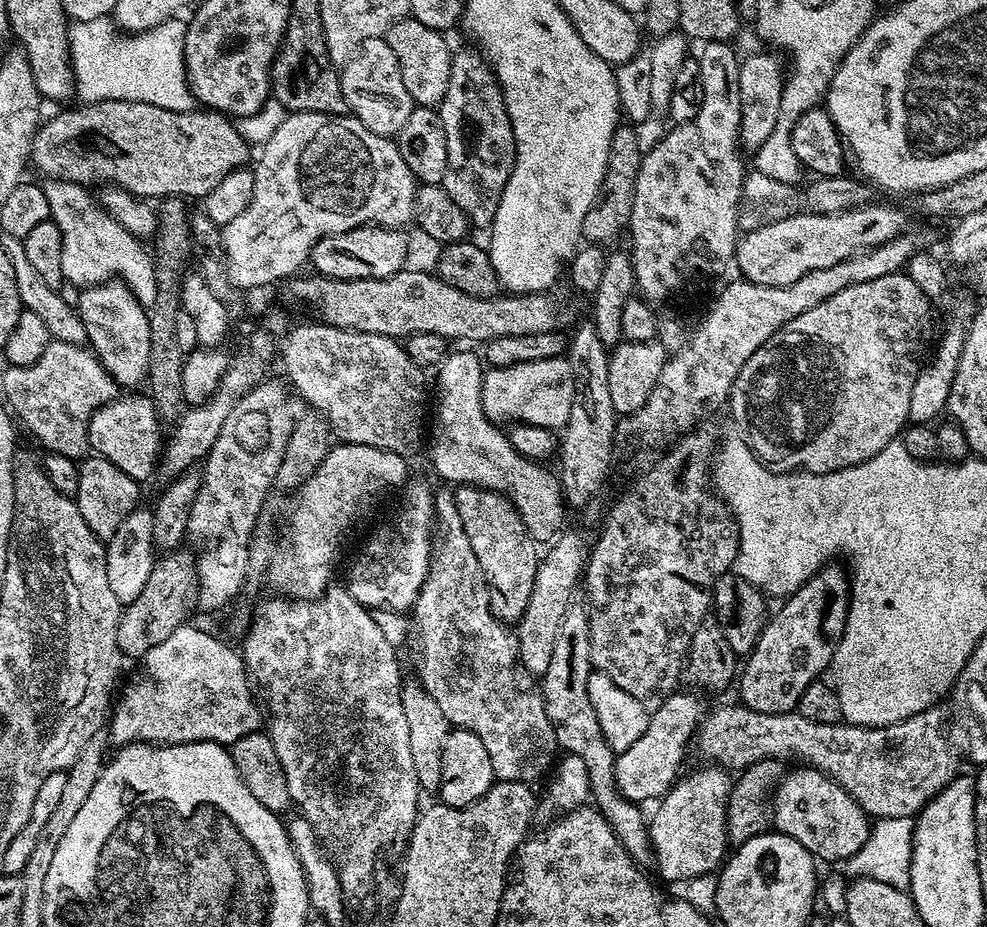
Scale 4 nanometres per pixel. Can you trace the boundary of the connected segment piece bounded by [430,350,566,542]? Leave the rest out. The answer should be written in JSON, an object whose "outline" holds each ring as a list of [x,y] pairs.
{"outline":[[[449,351],[439,365],[438,372],[440,372],[440,397],[436,400],[436,429],[433,432],[431,429],[430,432],[433,470],[442,479],[449,480],[452,486],[474,484],[478,488],[489,488],[492,492],[499,492],[516,507],[517,514],[522,518],[533,540],[551,541],[565,527],[566,501],[559,479],[553,473],[551,476],[537,461],[519,456],[514,446],[510,446],[507,435],[503,431],[499,432],[496,429],[499,427],[485,415],[484,409],[480,407],[480,384],[484,381],[485,374],[481,357],[479,355],[476,357],[472,352]]]}

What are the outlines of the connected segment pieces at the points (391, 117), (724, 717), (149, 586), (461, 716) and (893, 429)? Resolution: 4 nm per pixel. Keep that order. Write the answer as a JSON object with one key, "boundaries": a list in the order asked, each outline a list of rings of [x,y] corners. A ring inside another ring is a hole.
{"boundaries":[[[[387,39],[368,40],[356,49],[339,69],[342,94],[348,103],[351,115],[362,122],[379,136],[395,137],[397,132],[406,126],[406,118],[410,118],[413,110],[410,90],[406,90],[402,82],[402,70],[398,70],[398,58],[394,58],[394,50],[390,50]]],[[[739,703],[724,704],[721,708],[716,708],[707,713],[701,719],[696,734],[694,737],[695,747],[700,747],[700,752],[705,756],[705,761],[711,762],[713,765],[719,766],[725,770],[743,770],[749,768],[754,762],[759,760],[778,760],[781,762],[789,762],[788,760],[800,760],[801,765],[817,768],[819,772],[825,772],[826,775],[837,780],[840,785],[849,792],[850,795],[864,807],[865,812],[872,818],[902,818],[903,816],[915,817],[917,813],[928,804],[945,786],[955,779],[958,775],[956,769],[956,760],[952,757],[952,752],[948,749],[948,740],[944,737],[944,716],[939,712],[939,707],[933,706],[927,712],[906,718],[897,724],[891,724],[885,728],[864,728],[861,724],[850,724],[841,722],[839,724],[823,724],[822,722],[810,722],[810,718],[802,718],[799,711],[793,710],[791,712],[783,712],[782,714],[762,714],[755,712],[749,708],[741,706]]],[[[184,550],[167,553],[160,559],[157,559],[150,570],[150,578],[146,578],[146,586],[142,586],[142,594],[134,598],[134,602],[123,605],[118,622],[118,646],[120,647],[121,657],[136,656],[143,658],[158,642],[166,642],[185,623],[188,616],[188,604],[194,600],[194,560],[190,555],[187,556]]],[[[437,491],[434,503],[436,515],[432,557],[414,605],[420,685],[430,694],[430,698],[434,698],[434,702],[438,702],[449,725],[465,728],[467,732],[482,738],[482,746],[486,746],[486,754],[490,754],[492,774],[497,781],[533,782],[553,767],[558,752],[554,726],[550,726],[550,718],[546,718],[543,699],[533,689],[533,693],[528,689],[529,677],[523,667],[518,666],[518,649],[513,633],[490,610],[488,587],[482,568],[478,566],[478,558],[474,558],[474,546],[470,546],[470,538],[466,538],[466,526],[462,526],[462,514],[458,514],[455,495],[451,491]]],[[[898,271],[889,276],[874,278],[870,282],[862,282],[858,286],[850,286],[846,295],[843,292],[834,294],[834,298],[818,302],[814,310],[806,310],[806,314],[798,314],[798,318],[786,322],[786,326],[779,328],[768,341],[758,346],[758,350],[754,350],[754,354],[750,354],[746,366],[742,366],[732,387],[732,420],[736,423],[735,431],[742,442],[746,442],[751,452],[774,472],[837,472],[874,458],[874,454],[893,443],[909,423],[910,394],[914,391],[914,382],[925,363],[924,351],[927,350],[928,339],[932,336],[932,308],[933,301],[922,294],[922,290],[918,290],[918,282],[911,280],[903,271]]]]}

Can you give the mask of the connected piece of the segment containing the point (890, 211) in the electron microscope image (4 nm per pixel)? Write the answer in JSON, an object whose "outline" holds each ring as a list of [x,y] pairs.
{"outline":[[[867,204],[860,209],[852,209],[848,212],[836,213],[813,213],[785,215],[769,221],[768,225],[756,229],[754,232],[741,237],[737,243],[734,262],[739,266],[739,272],[745,279],[758,285],[789,285],[790,282],[797,281],[804,274],[812,270],[825,269],[828,266],[837,265],[862,249],[876,248],[878,245],[884,245],[892,241],[904,231],[909,229],[909,213],[894,206],[884,204]]]}

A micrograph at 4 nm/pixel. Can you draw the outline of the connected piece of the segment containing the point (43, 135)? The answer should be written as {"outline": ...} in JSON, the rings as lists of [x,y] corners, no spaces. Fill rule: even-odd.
{"outline":[[[103,100],[79,107],[76,110],[68,108],[49,120],[47,117],[36,129],[30,164],[48,180],[70,180],[85,186],[102,182],[148,200],[160,200],[165,196],[190,196],[202,200],[228,173],[248,162],[248,142],[223,113],[196,108],[191,112],[172,111],[152,103],[129,100]]]}

